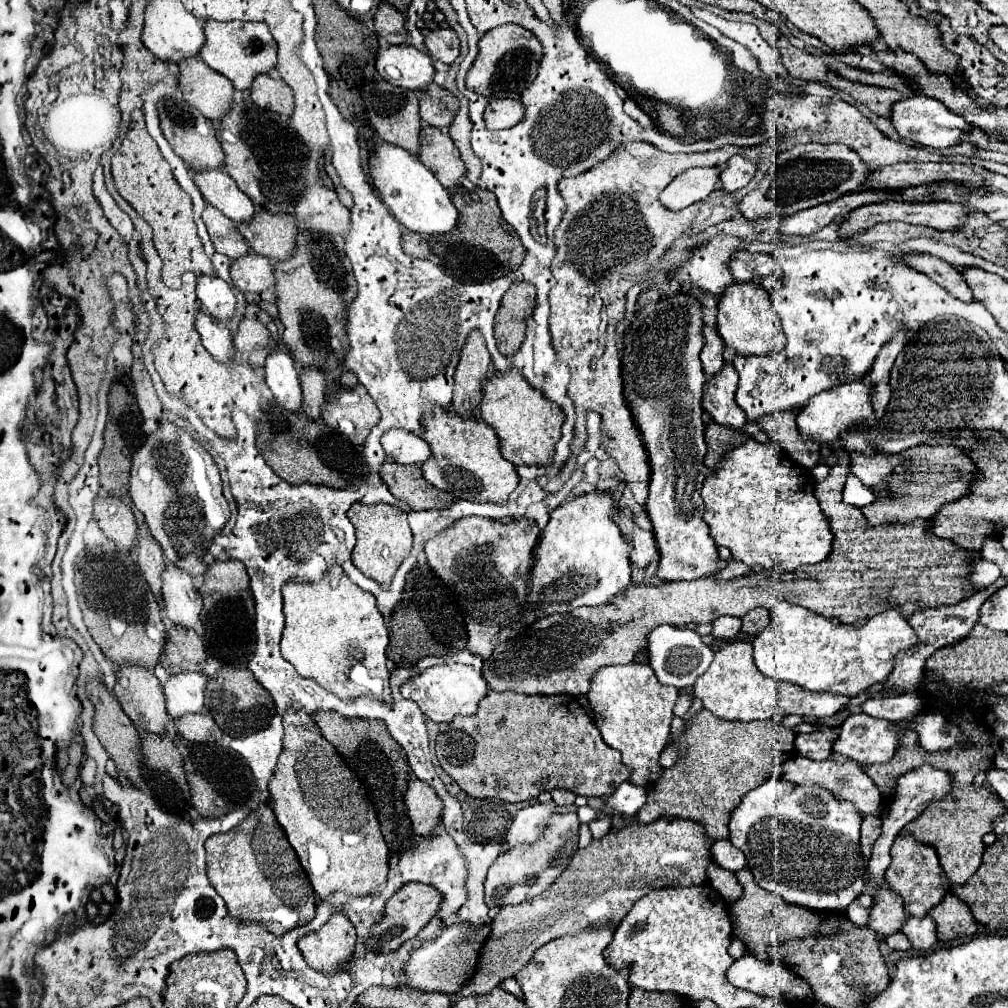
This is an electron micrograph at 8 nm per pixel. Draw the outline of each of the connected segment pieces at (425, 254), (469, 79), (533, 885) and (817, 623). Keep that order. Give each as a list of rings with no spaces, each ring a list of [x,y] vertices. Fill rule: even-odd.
[[[406,231],[402,235],[402,249],[404,249],[404,253],[414,255],[418,259],[432,259],[432,251],[430,251],[428,243],[418,233]]]
[[[508,23],[488,31],[478,41],[478,57],[474,59],[470,73],[466,75],[466,87],[484,95],[484,97],[510,97],[520,99],[520,93],[536,79],[538,61],[540,61],[540,45],[528,29]]]
[[[586,807],[578,809],[576,813],[566,813],[566,815],[556,815],[548,823],[548,829],[540,835],[540,841],[536,845],[520,845],[520,849],[512,849],[504,855],[500,855],[494,865],[488,871],[486,877],[486,905],[488,907],[504,907],[504,905],[518,905],[522,901],[528,901],[542,891],[548,889],[548,885],[554,883],[558,875],[562,875],[578,851],[578,827],[580,823],[590,823],[596,819],[600,811]],[[580,821],[580,823],[578,823]]]
[[[780,603],[770,613],[768,627],[754,637],[756,667],[778,681],[800,685],[808,691],[828,691],[856,697],[868,687],[882,683],[894,669],[894,655],[916,645],[916,633],[902,617],[900,609],[888,609],[870,617],[860,629],[834,625],[830,619],[816,615],[792,603]]]

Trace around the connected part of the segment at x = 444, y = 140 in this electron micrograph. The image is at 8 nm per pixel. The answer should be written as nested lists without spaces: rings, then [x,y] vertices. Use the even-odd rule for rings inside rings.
[[[424,125],[420,129],[420,153],[418,159],[438,177],[438,181],[442,181],[442,185],[446,189],[456,189],[458,187],[458,179],[462,175],[466,175],[466,167],[460,159],[460,153],[454,145],[454,141],[450,139],[448,133],[432,127],[432,125]]]

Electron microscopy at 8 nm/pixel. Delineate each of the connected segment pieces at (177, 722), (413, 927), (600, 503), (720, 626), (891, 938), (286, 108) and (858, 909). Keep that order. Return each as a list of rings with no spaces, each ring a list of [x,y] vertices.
[[[188,713],[180,719],[174,719],[174,729],[186,739],[186,741],[198,741],[198,743],[214,743],[222,737],[222,731],[214,723],[210,715],[200,713]]]
[[[422,883],[402,885],[398,889],[398,893],[394,893],[386,901],[382,919],[370,927],[370,939],[364,941],[366,951],[374,951],[374,953],[396,951],[400,945],[404,945],[408,939],[412,939],[428,923],[428,919],[436,913],[438,905],[440,905],[440,893],[436,893],[436,889],[422,885]]]
[[[592,491],[582,497],[576,497],[556,507],[550,513],[550,523],[540,533],[538,547],[534,551],[534,565],[532,565],[530,579],[528,579],[530,605],[536,605],[546,615],[560,613],[560,605],[568,605],[568,611],[582,607],[582,605],[598,607],[598,605],[606,605],[618,591],[624,591],[630,585],[632,545],[624,539],[618,525],[612,521],[612,513],[618,513],[618,507],[614,505],[612,495],[600,493],[600,491]]]
[[[718,617],[712,625],[714,625],[712,635],[716,639],[726,639],[728,641],[728,639],[736,637],[736,633],[740,632],[742,620],[737,617]]]
[[[894,933],[894,935],[888,935],[886,937],[886,945],[890,947],[890,949],[900,949],[900,951],[908,951],[912,945],[910,945],[910,941],[908,941],[908,937],[904,935],[904,933]]]
[[[268,73],[256,75],[250,87],[250,97],[262,109],[268,109],[278,115],[292,115],[294,109],[294,95],[292,89],[282,81]]]
[[[862,893],[860,897],[856,897],[856,901],[852,901],[846,909],[846,917],[856,923],[856,925],[866,925],[868,923],[868,909],[872,907],[872,897],[868,893]]]

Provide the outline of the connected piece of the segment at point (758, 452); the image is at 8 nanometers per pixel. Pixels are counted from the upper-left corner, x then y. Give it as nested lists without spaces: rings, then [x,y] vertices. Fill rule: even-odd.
[[[748,439],[724,453],[718,467],[704,479],[704,521],[710,527],[710,537],[718,547],[728,547],[732,559],[742,561],[744,565],[762,565],[764,569],[782,567],[784,571],[794,571],[800,565],[816,565],[830,555],[834,533],[814,497],[814,485],[814,475],[802,465],[792,463],[780,443]]]

